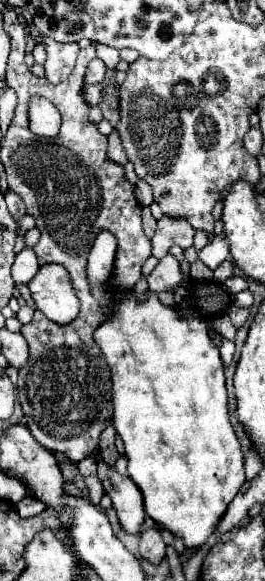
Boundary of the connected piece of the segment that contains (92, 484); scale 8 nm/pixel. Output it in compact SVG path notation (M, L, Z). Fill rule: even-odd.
M96 475L82 477L82 479L84 479L85 485L87 485L87 489L89 489L89 501L91 501L93 505L99 505L99 501L101 501L101 497L103 497L101 481L97 479Z

